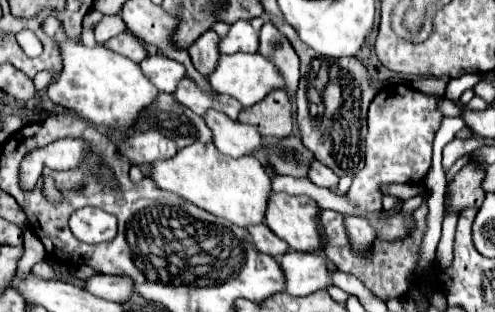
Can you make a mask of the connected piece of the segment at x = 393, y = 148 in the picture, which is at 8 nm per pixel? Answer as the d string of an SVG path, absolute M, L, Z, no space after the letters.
M391 84L377 92L369 106L369 132L365 138L367 158L365 168L359 170L353 178L351 190L347 196L335 196L333 190L317 188L309 180L295 180L289 176L273 176L271 184L275 192L289 194L307 194L311 196L321 210L335 210L339 214L369 214L381 210L379 192L381 184L419 184L431 168L433 154L433 138L441 124L441 112L437 110L437 100L433 96L425 96L407 84Z

